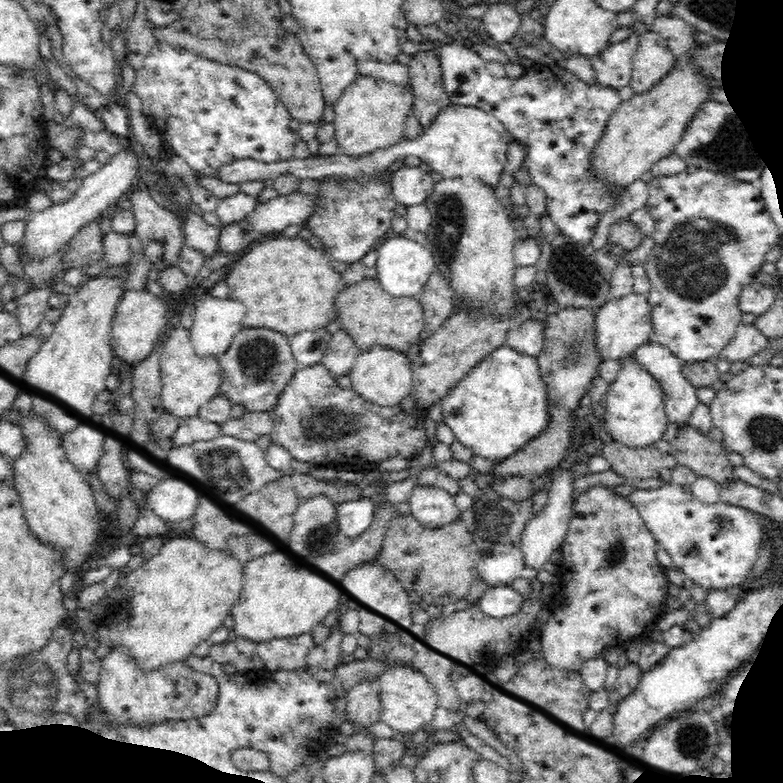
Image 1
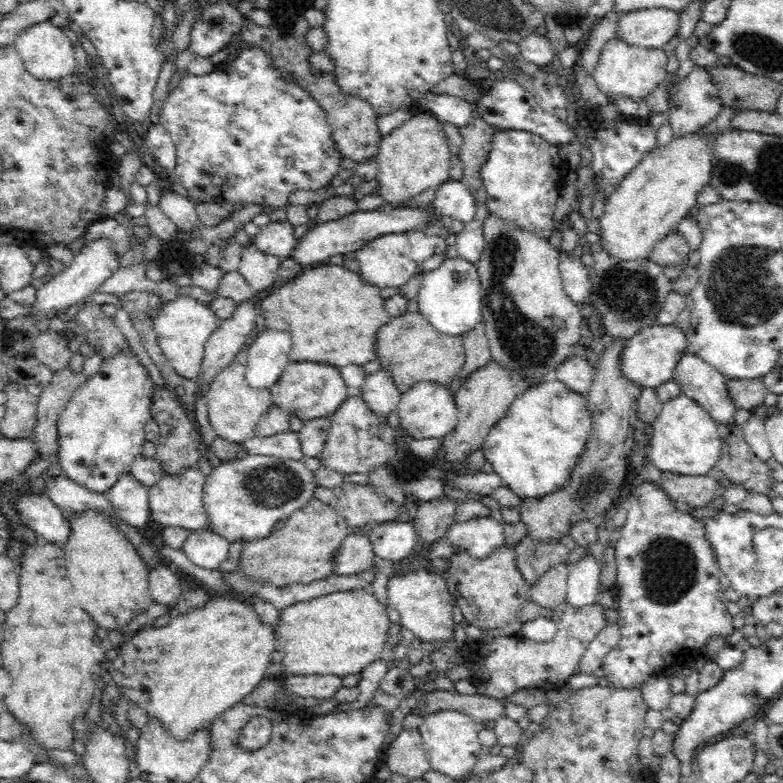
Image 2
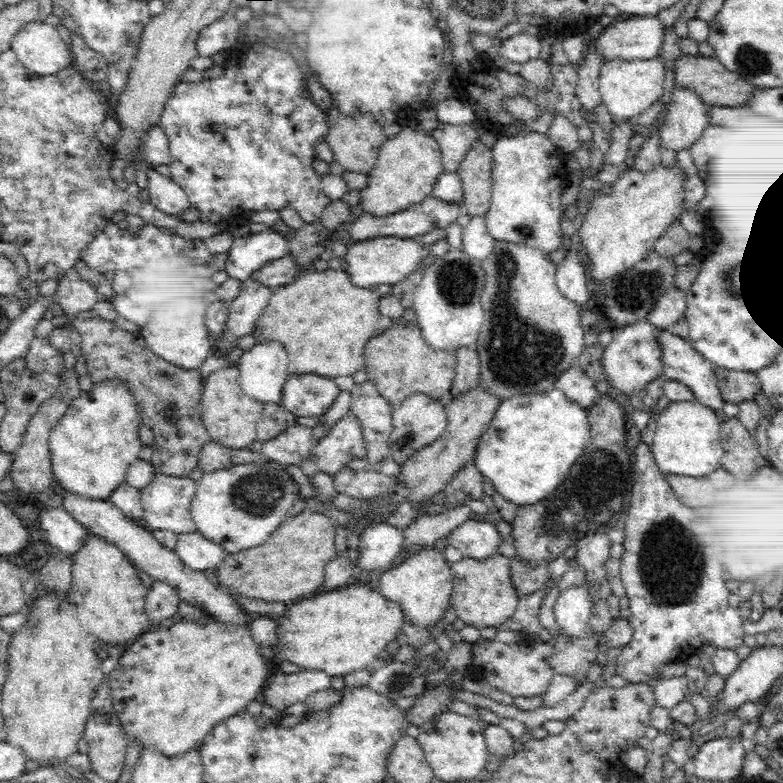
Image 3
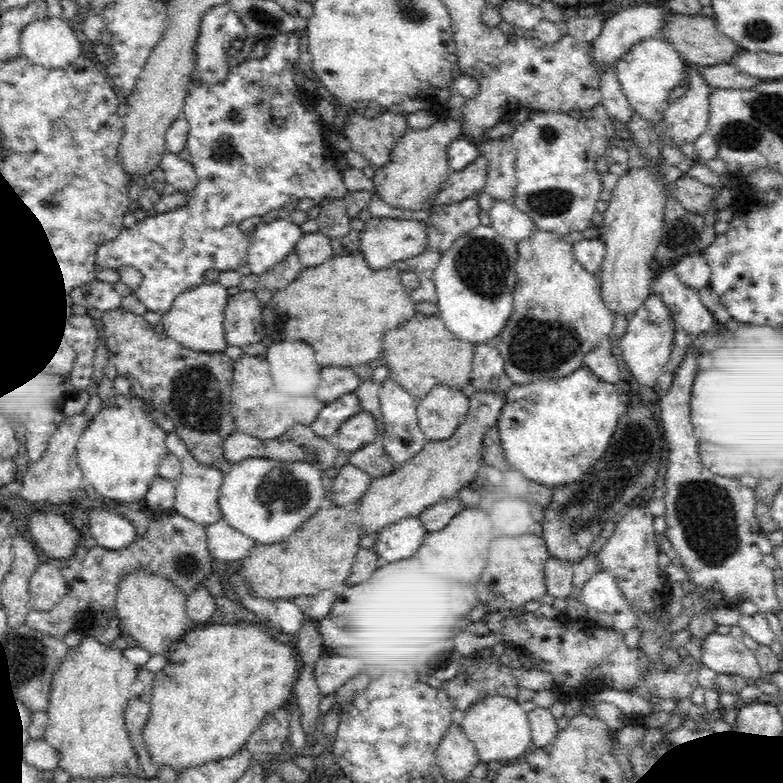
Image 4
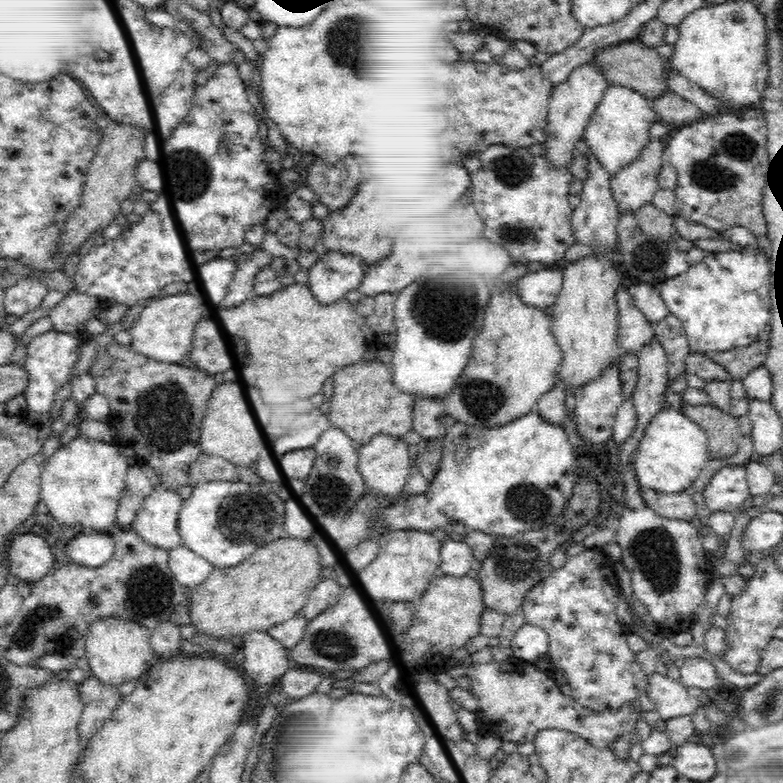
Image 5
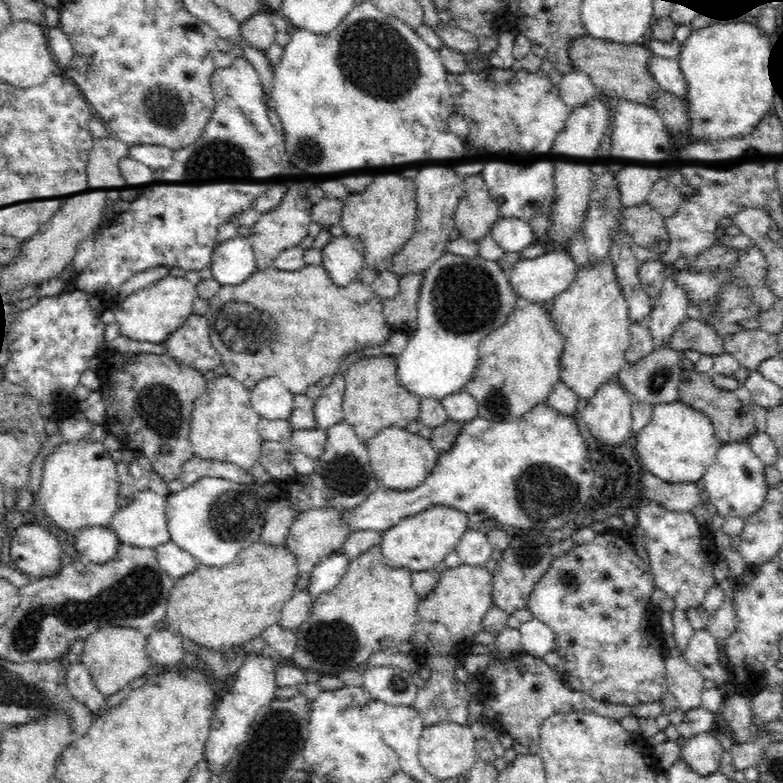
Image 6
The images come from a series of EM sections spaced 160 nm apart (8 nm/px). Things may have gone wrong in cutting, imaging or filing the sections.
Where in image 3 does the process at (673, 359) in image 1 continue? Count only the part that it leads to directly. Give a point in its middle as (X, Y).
(682, 364)

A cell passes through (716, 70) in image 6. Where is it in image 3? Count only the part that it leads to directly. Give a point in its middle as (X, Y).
(761, 34)

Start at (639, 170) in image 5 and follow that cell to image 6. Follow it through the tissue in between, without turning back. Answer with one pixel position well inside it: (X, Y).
(635, 180)

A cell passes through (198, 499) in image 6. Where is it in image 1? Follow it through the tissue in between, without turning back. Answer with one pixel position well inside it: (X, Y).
(214, 475)

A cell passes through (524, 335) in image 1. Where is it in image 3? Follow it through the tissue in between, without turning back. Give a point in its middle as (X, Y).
(578, 387)

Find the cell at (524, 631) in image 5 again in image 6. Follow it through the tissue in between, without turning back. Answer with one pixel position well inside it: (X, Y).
(537, 639)

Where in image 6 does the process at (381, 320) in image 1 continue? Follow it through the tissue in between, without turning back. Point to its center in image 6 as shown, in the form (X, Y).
(375, 397)

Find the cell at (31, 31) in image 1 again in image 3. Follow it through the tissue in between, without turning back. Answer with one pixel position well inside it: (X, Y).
(38, 45)

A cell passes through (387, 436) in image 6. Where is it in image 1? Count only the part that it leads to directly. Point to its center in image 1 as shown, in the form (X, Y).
(384, 377)

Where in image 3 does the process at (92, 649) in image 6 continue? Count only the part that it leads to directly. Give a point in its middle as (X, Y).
(111, 600)

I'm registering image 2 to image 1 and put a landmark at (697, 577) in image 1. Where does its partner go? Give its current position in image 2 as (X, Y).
(751, 598)

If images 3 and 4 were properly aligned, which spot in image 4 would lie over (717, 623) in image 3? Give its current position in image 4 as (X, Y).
(757, 587)

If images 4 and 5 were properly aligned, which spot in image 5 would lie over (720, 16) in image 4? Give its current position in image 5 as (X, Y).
(691, 55)

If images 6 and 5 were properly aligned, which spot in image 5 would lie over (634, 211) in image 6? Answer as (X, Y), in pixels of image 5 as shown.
(623, 230)

